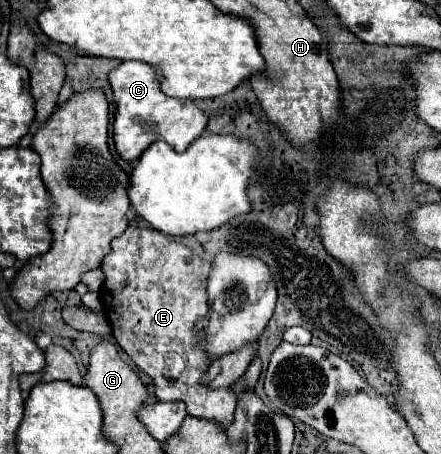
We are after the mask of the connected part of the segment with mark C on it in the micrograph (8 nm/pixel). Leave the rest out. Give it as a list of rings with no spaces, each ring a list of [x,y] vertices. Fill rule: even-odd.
[[[123,61],[109,73],[117,113],[113,121],[115,147],[125,161],[137,161],[153,141],[165,141],[175,151],[185,151],[207,127],[207,115],[191,99],[175,99],[161,91],[159,71],[143,61]]]

